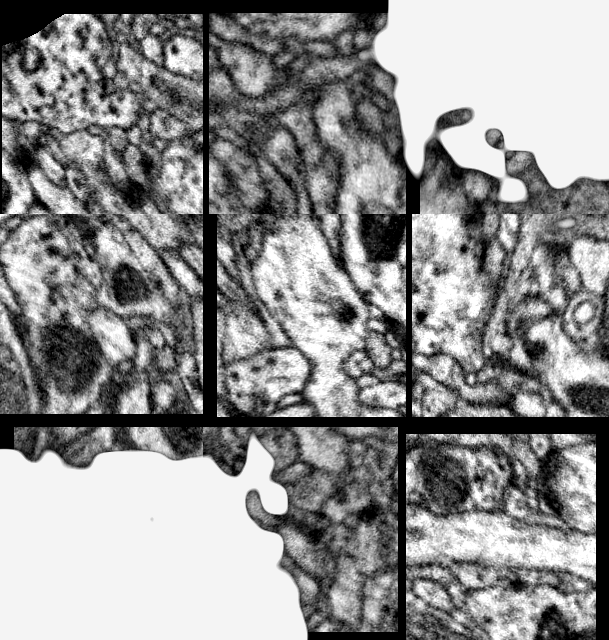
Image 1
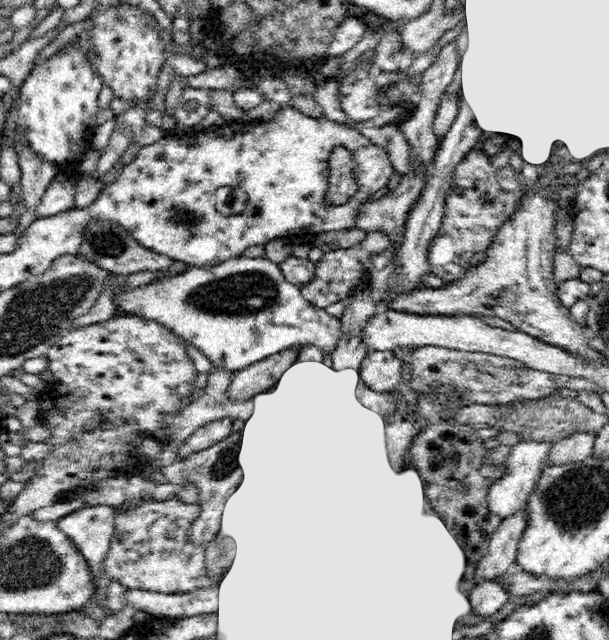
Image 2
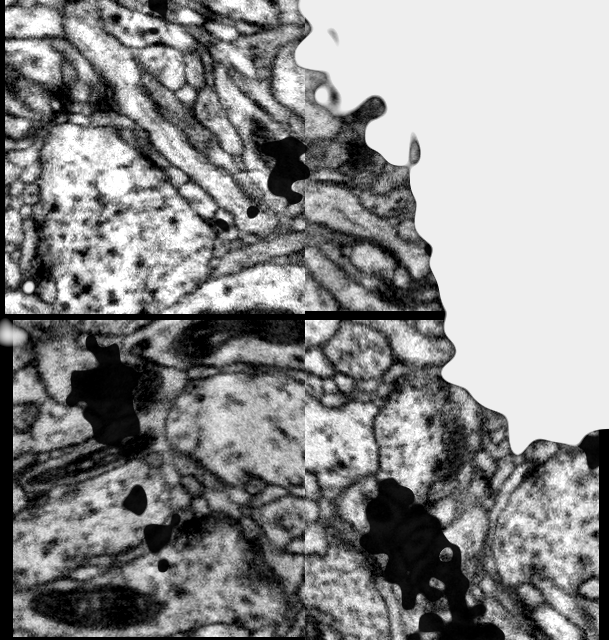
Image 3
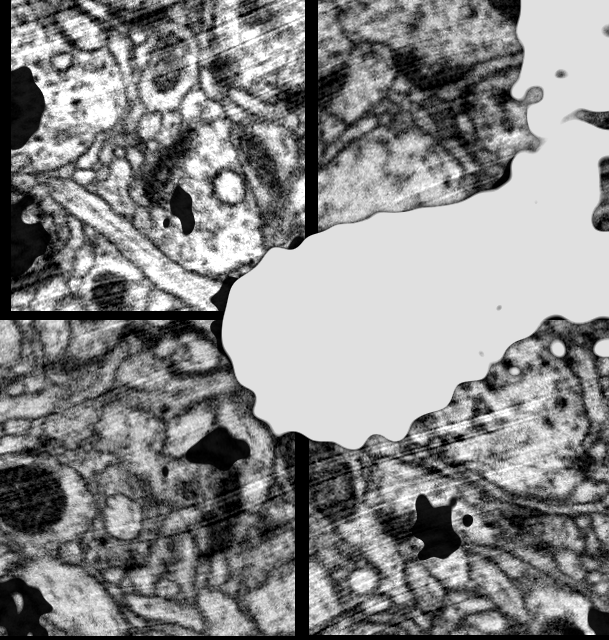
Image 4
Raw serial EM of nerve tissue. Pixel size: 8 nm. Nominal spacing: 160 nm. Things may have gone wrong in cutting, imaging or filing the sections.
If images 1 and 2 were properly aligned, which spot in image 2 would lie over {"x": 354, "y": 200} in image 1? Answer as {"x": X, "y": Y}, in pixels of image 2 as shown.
{"x": 141, "y": 229}

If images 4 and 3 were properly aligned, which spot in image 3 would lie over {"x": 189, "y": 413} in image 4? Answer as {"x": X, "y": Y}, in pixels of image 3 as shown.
{"x": 374, "y": 206}

